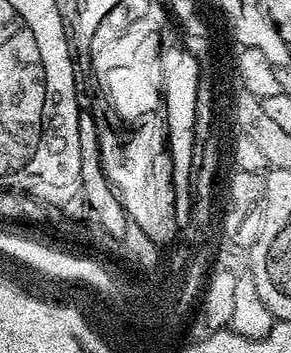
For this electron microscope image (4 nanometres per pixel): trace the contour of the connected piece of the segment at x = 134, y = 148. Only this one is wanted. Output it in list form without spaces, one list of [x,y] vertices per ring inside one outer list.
[[[106,130],[100,131],[99,145],[102,148],[102,163],[103,172],[107,178],[111,188],[118,195],[119,204],[126,212],[126,217],[132,225],[135,224],[139,227],[138,235],[142,238],[149,239],[156,246],[162,246],[162,244],[169,244],[169,246],[176,243],[175,235],[180,235],[181,226],[177,222],[177,206],[175,205],[175,191],[173,190],[173,184],[167,181],[167,174],[165,174],[165,180],[161,184],[161,190],[159,190],[159,196],[155,196],[155,186],[153,186],[153,166],[155,166],[155,160],[161,152],[165,150],[157,150],[157,138],[147,138],[139,143],[133,140],[119,140],[119,136],[115,132],[106,132]]]

